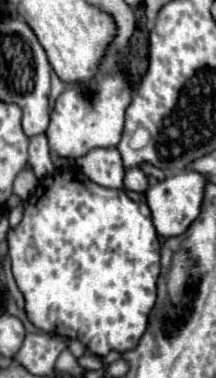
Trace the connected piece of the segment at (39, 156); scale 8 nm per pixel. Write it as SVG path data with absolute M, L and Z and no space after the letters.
M36 134L30 138L30 164L36 178L44 178L54 172L54 164L48 152L48 140L44 134Z

